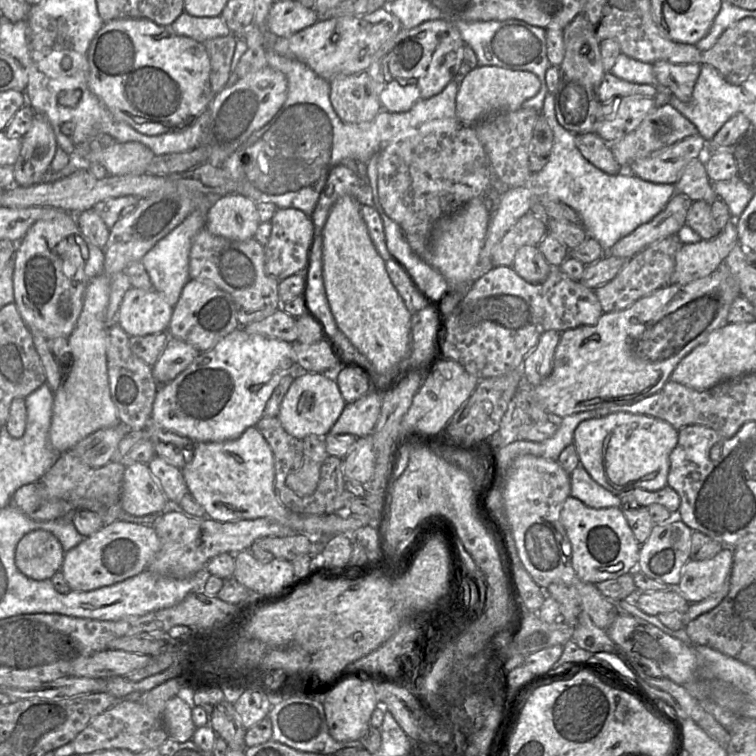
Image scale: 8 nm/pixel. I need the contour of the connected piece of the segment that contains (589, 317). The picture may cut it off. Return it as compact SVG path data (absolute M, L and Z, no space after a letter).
M494 266L469 286L460 302L446 316L441 356L460 363L469 374L479 379L500 376L520 370L524 359L544 332L555 330L561 334L579 326L594 325L603 313L594 290L573 281L559 267L552 267L544 282L531 284L520 277L512 266Z

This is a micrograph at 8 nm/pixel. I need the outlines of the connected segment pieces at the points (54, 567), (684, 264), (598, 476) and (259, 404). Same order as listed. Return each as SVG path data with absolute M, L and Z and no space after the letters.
M37 529L17 544L15 565L30 579L47 580L61 570L64 554L61 543L51 532Z
M731 219L719 235L711 240L685 244L677 252L671 285L685 285L712 274L739 245L735 219Z
M613 413L588 419L575 429L573 445L590 477L613 495L634 489L657 491L667 486L669 455L677 445L678 430L667 422L646 415Z
M239 327L211 350L200 353L172 381L159 386L152 421L194 443L235 440L247 428L257 425L281 379L298 373L292 343L248 333Z

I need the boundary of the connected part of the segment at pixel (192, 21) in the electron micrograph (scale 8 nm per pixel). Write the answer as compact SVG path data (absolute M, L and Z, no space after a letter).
M185 11L171 24L171 28L177 35L192 38L202 44L232 34L220 16L196 17Z

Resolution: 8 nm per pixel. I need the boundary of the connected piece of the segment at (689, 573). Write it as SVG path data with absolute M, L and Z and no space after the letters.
M724 547L710 559L688 560L677 585L679 593L689 603L700 602L714 594L728 580L733 559L733 548Z

